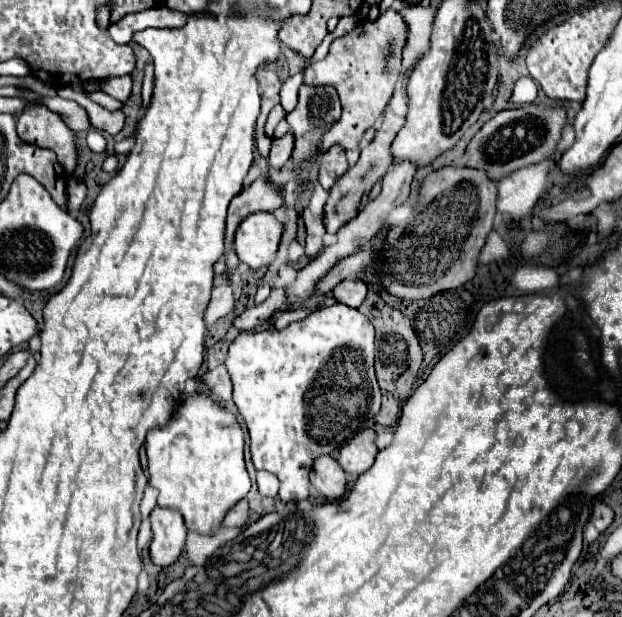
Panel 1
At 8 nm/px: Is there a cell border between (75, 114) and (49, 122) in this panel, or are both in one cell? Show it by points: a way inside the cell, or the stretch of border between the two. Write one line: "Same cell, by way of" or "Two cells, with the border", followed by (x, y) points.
Two cells, with the border (39, 101), (40, 104), (45, 105), (52, 112), (58, 113), (63, 118), (65, 125), (70, 127), (76, 134)

